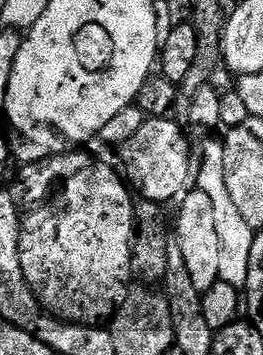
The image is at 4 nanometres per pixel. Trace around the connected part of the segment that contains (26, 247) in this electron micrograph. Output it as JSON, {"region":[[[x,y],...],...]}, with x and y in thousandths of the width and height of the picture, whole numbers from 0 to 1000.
{"region":[[[350,462],[331,479],[312,479],[293,496],[266,501],[236,532],[221,538],[205,566],[167,577],[160,586],[137,589],[129,597],[106,600],[99,611],[84,617],[72,654],[72,730],[80,732],[87,772],[99,777],[103,794],[118,806],[133,837],[148,842],[152,854],[160,854],[205,893],[259,913],[392,913],[433,887],[437,876],[452,868],[456,851],[479,839],[490,825],[483,792],[502,792],[506,783],[498,769],[498,687],[510,679],[513,569],[506,566],[506,546],[490,532],[487,515],[471,510],[452,490],[449,496],[437,493],[414,470]]]}

